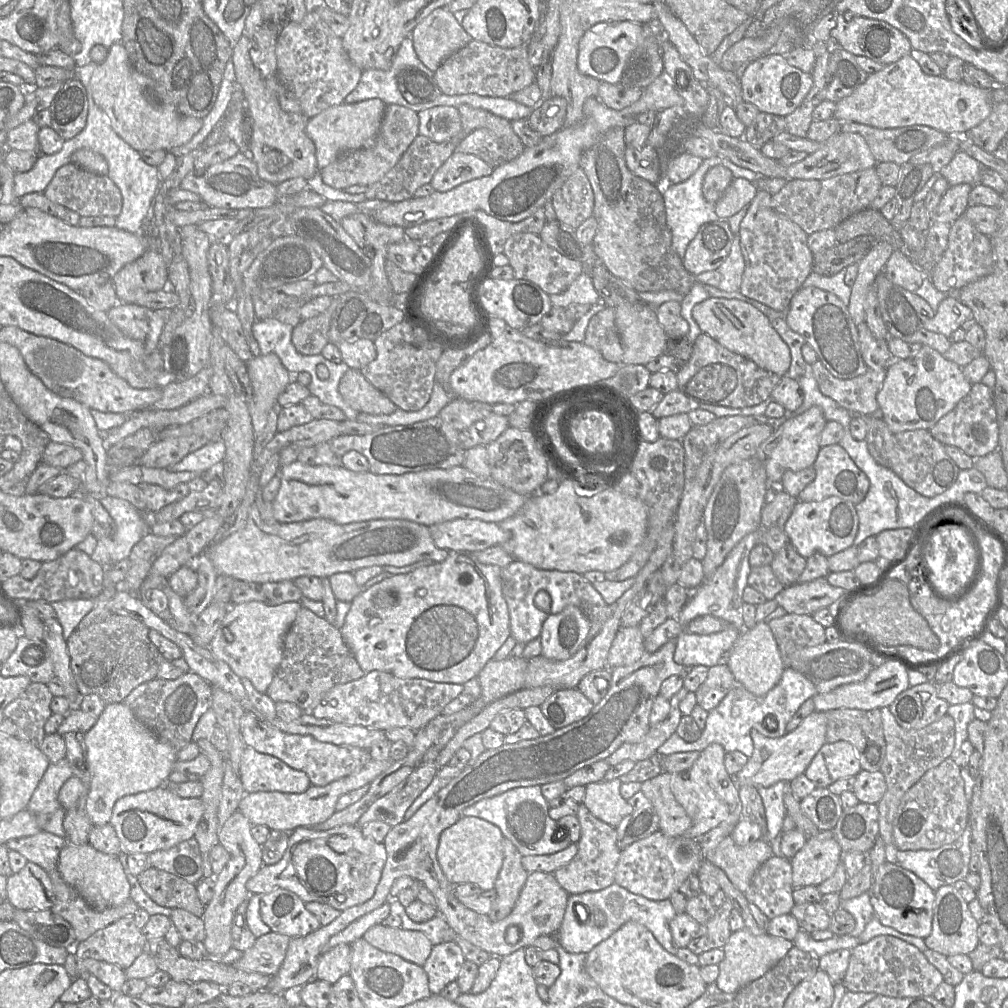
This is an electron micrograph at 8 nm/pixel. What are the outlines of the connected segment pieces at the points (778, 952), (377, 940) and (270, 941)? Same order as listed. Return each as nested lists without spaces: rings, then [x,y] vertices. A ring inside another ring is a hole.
[[[746,928],[732,932],[723,947],[725,956],[718,964],[719,975],[715,983],[723,992],[735,994],[773,968],[793,946],[791,940],[772,936],[768,933],[755,936]]]
[[[382,924],[371,927],[363,939],[381,951],[393,953],[421,967],[434,946],[423,932]]]
[[[271,931],[256,938],[254,945],[232,965],[239,970],[274,976],[284,962],[290,940],[287,935]]]

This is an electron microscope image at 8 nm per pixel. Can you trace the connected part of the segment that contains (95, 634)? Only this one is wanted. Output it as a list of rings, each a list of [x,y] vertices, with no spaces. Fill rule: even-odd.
[[[112,613],[105,620],[76,629],[66,640],[71,670],[81,695],[96,694],[106,704],[124,702],[130,692],[140,684],[155,679],[161,663],[165,660],[149,639],[149,628],[141,621]]]

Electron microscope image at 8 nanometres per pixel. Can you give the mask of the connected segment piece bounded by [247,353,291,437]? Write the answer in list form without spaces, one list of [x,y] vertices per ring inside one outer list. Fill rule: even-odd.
[[[275,353],[253,357],[247,368],[253,388],[248,408],[256,437],[264,430],[271,408],[279,405],[278,397],[291,382],[291,375]]]

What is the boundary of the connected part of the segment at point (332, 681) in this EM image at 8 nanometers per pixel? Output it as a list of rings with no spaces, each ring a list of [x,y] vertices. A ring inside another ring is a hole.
[[[302,606],[284,636],[282,660],[266,694],[275,702],[291,702],[303,712],[312,712],[332,687],[359,679],[364,674],[341,630],[330,624],[325,617],[317,616]]]

